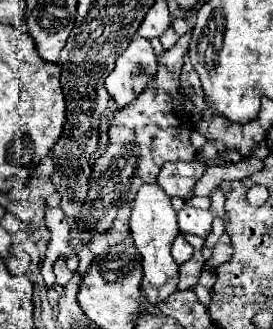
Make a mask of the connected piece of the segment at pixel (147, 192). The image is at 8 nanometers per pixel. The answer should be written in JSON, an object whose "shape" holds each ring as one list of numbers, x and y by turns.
{"shape":[[144,185,140,187,134,207,132,207,132,217,130,217,130,233,134,237,134,245,142,255,142,265,144,265,144,277,142,277,142,289,146,293,146,299,150,305,156,305,176,293,178,289,178,265,172,259,170,247,172,239,178,235,178,223,176,223,176,211,170,205,170,197,156,185]]}

